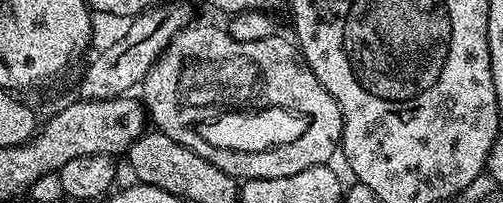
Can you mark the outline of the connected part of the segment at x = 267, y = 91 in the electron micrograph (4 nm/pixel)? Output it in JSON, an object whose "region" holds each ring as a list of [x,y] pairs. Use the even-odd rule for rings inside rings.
{"region":[[[205,23],[193,26],[182,27],[145,75],[143,102],[156,130],[179,145],[199,153],[199,157],[211,161],[211,165],[223,169],[223,173],[238,181],[271,181],[278,177],[291,177],[294,173],[303,173],[303,169],[325,165],[333,155],[338,154],[341,145],[341,110],[335,97],[331,97],[331,93],[319,85],[315,73],[311,73],[292,38],[284,39],[284,34],[278,33],[263,41],[244,43],[231,38],[224,26],[208,27]],[[225,75],[253,75],[256,106],[289,108],[308,119],[306,131],[297,141],[266,151],[239,152],[213,148],[196,129],[191,129],[199,116],[183,100],[177,99],[177,95],[194,95],[199,106],[209,107],[216,101],[217,95],[224,93],[225,87],[221,82]]]}

